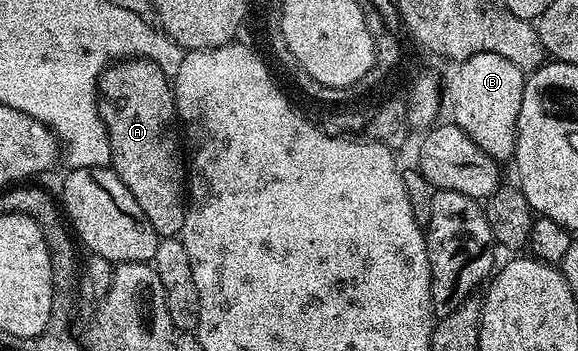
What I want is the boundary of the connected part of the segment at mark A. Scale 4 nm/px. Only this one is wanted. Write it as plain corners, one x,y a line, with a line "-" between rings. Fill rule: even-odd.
127,58
106,67
98,78
98,114
106,125
106,135
110,141
110,166
118,179
126,185
128,192
136,196
140,212
152,224
159,239
181,235
186,202
184,201
184,154
178,151
180,134
170,130
176,126
174,91
172,82
154,62
147,58

